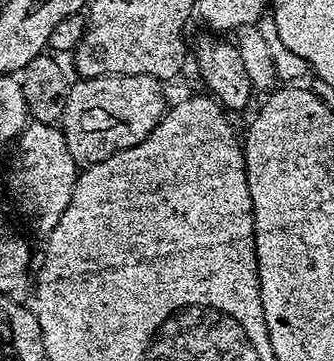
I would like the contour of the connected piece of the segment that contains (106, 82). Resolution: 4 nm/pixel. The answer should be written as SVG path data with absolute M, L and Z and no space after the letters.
M150 75L86 77L77 82L64 101L62 130L70 154L80 167L105 161L118 151L142 143L166 112L162 82Z

